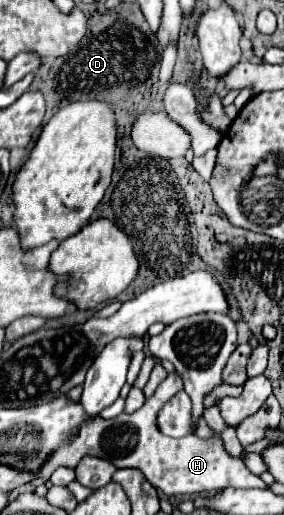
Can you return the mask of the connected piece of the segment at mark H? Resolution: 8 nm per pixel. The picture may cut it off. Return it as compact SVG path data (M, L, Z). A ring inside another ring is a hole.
M171 372L155 390L151 398L145 400L145 404L133 412L133 414L119 414L117 418L103 420L95 418L91 422L85 422L81 426L79 436L73 438L73 442L63 444L43 466L39 478L49 478L59 466L75 468L83 456L97 456L103 458L117 468L137 468L143 472L143 476L159 490L163 490L167 496L193 496L209 490L221 490L221 488L267 488L267 484L251 474L241 458L233 458L225 452L223 442L209 438L201 440L197 436L183 436L183 438L169 438L159 432L155 418L159 408L175 396L179 390L183 390L183 380L177 372Z

